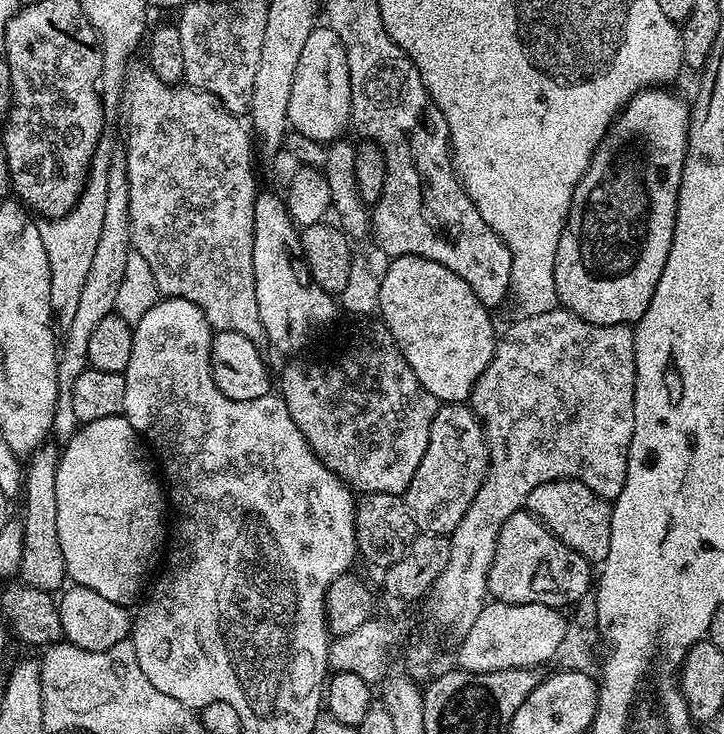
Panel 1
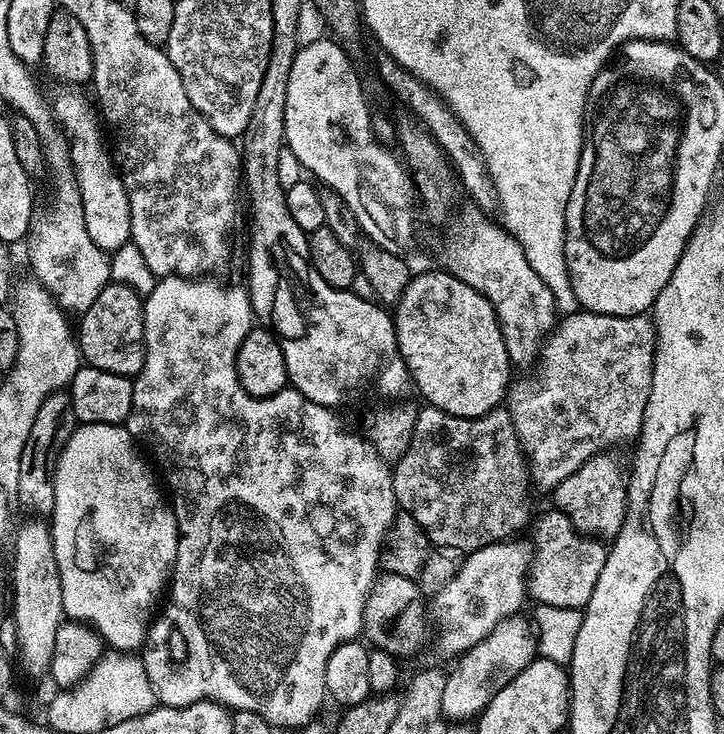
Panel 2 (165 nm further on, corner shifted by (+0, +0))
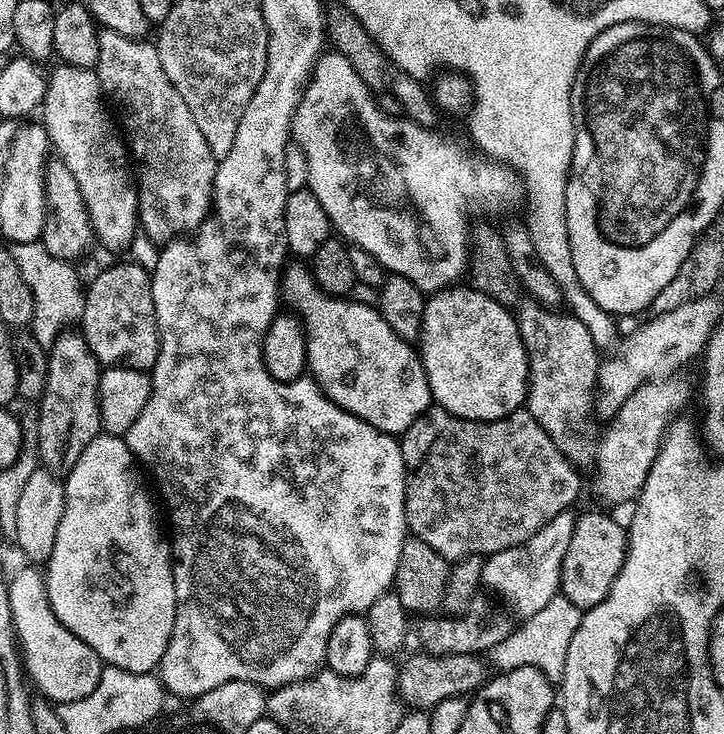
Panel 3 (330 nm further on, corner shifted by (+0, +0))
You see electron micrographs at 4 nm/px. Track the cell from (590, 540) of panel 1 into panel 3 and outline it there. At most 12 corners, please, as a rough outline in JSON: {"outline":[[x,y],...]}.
{"outline":[[687,382],[638,386],[594,448],[592,488],[635,501]]}

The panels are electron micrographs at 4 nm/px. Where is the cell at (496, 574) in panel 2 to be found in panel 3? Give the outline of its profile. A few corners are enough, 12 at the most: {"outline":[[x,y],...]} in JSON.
{"outline":[[577,513],[484,560],[481,585],[513,617],[560,592]]}

